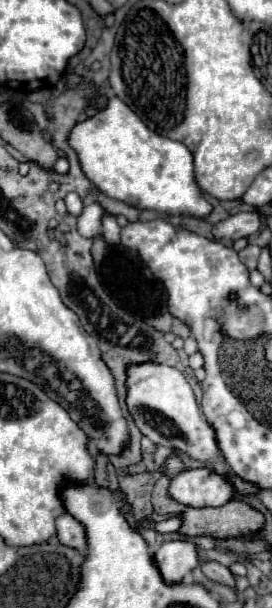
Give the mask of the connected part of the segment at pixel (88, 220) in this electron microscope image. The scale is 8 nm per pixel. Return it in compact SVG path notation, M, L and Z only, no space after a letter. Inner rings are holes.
M91 202L83 208L83 212L77 218L77 230L79 234L83 234L85 238L95 238L101 234L101 226L103 226L103 216L107 214L107 210L97 204Z

